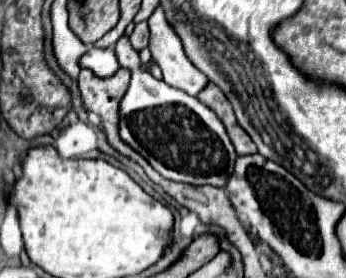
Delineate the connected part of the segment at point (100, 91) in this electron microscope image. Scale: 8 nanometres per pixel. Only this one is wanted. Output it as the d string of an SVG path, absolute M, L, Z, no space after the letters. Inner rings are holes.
M121 68L115 76L107 80L97 78L95 74L91 74L91 70L81 70L77 78L83 108L101 118L101 126L111 148L115 148L115 144L119 142L119 134L117 134L119 100L127 92L129 80L131 80L131 72L127 68Z

